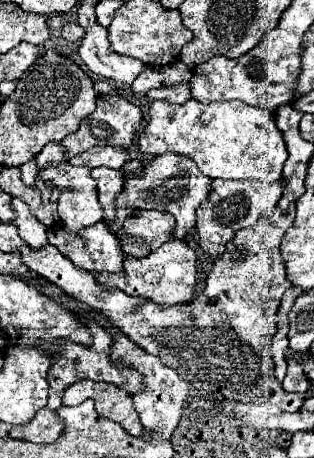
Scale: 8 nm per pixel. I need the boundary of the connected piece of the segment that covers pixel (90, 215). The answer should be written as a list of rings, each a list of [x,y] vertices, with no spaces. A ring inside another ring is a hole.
[[[51,161],[51,165],[47,165],[45,169],[41,169],[37,181],[51,181],[55,187],[61,189],[61,197],[59,197],[59,217],[65,225],[65,229],[69,231],[77,231],[83,227],[89,227],[97,221],[103,219],[103,207],[97,199],[97,183],[91,177],[91,169],[89,167],[73,167],[67,161]]]

